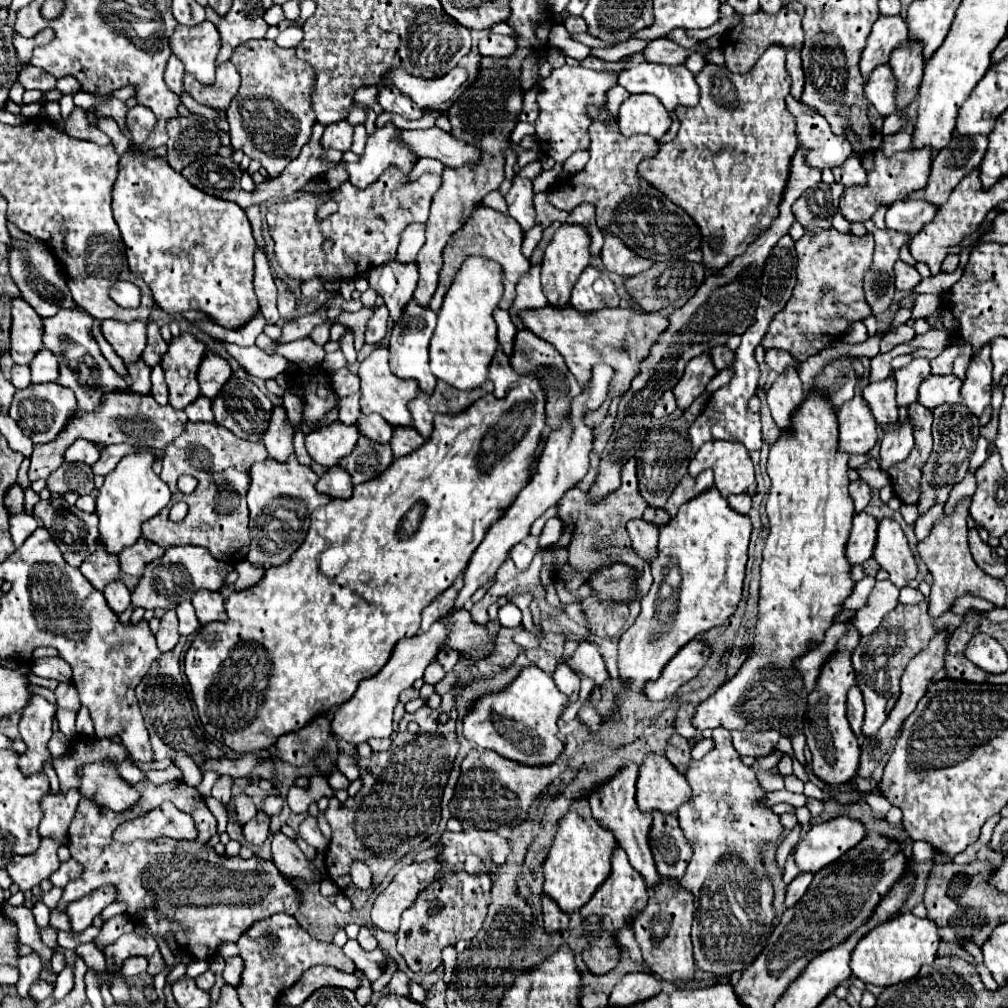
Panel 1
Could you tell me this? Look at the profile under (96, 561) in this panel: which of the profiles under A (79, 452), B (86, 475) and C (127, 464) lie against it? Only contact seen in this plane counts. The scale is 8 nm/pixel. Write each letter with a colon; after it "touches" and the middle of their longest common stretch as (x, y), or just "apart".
A: apart
B: apart
C: touches (107, 551)

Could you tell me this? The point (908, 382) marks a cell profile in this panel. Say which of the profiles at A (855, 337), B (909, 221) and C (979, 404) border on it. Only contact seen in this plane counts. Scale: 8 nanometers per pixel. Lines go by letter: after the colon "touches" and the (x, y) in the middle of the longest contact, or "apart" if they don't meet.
A: apart
B: apart
C: apart

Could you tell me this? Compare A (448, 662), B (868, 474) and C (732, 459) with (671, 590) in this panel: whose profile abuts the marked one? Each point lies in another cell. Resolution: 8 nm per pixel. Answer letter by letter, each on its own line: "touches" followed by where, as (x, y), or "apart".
A: apart
B: apart
C: touches (719, 493)

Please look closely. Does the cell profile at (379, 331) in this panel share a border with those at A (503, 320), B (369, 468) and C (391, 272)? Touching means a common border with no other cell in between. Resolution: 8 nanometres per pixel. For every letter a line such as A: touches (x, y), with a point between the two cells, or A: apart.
A: apart
B: apart
C: touches (388, 312)

